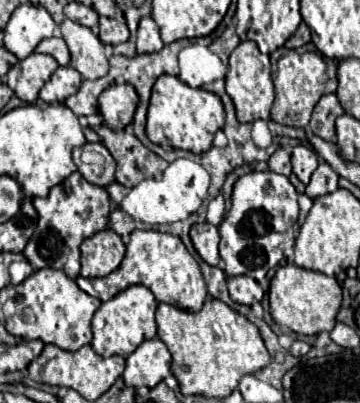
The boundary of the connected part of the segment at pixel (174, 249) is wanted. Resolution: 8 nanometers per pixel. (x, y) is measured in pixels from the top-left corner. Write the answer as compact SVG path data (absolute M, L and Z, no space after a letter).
M132 231L130 241L126 245L126 257L116 271L100 278L79 276L76 283L89 295L94 295L96 291L96 297L100 301L108 301L126 287L140 283L154 293L158 303L170 303L188 311L202 309L206 299L206 283L196 259L188 253L180 237L160 231Z

